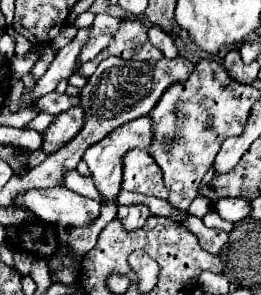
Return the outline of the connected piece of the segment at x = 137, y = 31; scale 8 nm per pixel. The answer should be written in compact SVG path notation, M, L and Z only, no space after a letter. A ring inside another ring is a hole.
M123 19L119 25L119 31L111 39L111 43L91 61L83 63L79 69L79 75L91 77L97 69L97 65L111 57L117 55L121 59L133 59L133 61L151 61L151 59L163 59L163 53L149 43L147 39L147 23L143 19Z

